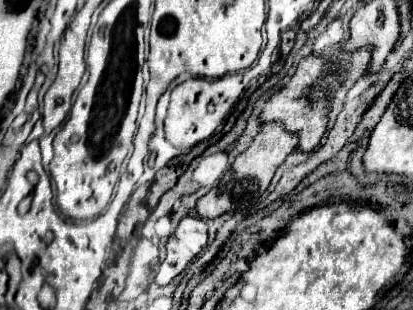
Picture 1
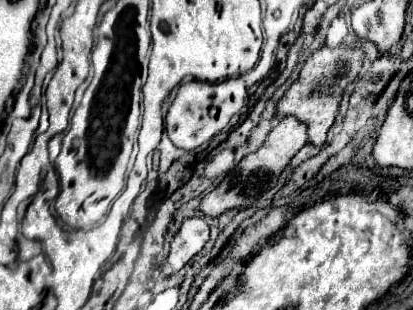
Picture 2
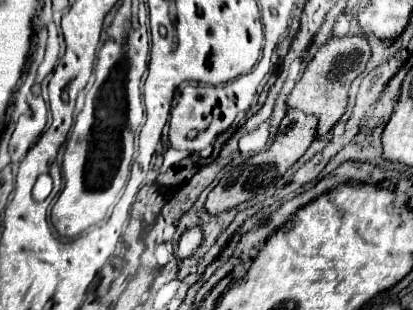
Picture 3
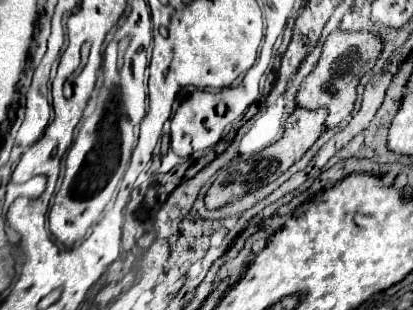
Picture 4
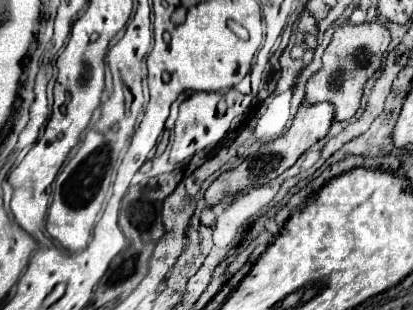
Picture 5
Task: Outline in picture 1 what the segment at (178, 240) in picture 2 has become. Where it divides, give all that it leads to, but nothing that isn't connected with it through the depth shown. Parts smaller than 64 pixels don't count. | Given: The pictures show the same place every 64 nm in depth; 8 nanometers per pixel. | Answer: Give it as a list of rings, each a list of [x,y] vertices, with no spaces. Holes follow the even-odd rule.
[[[194,216],[182,218],[176,232],[166,242],[166,258],[160,264],[154,282],[158,286],[168,286],[190,264],[190,260],[206,246],[206,242],[208,242],[206,224]]]

